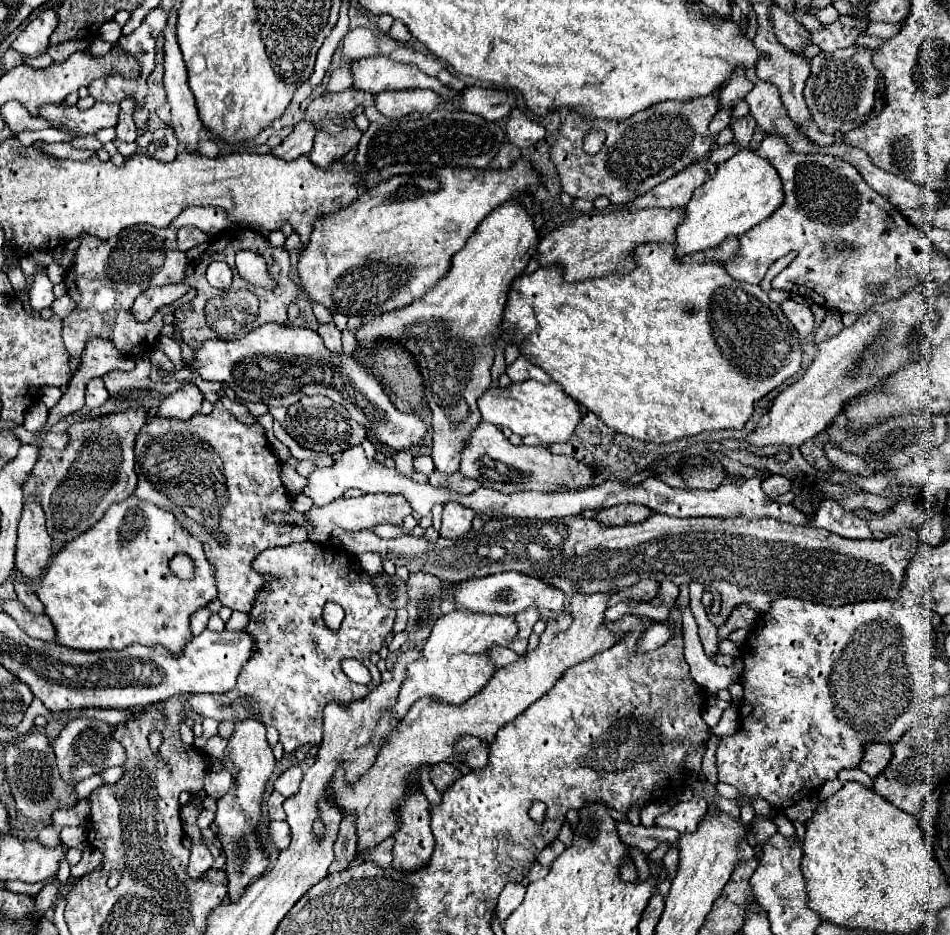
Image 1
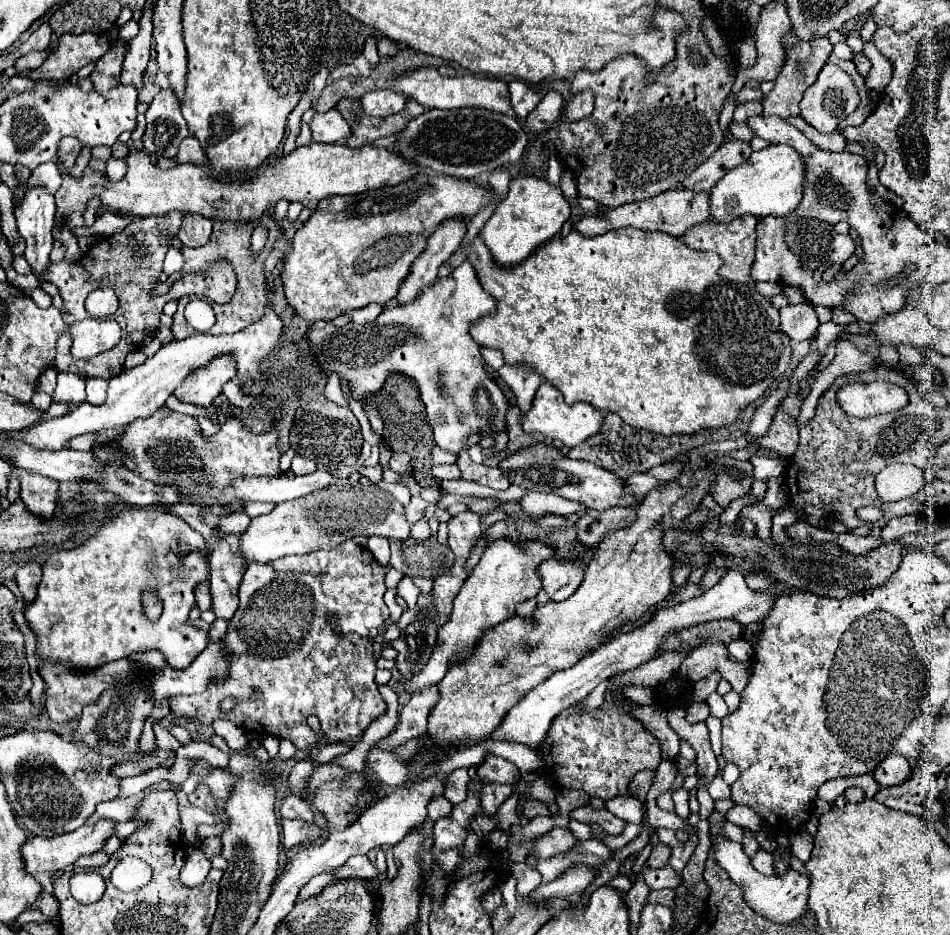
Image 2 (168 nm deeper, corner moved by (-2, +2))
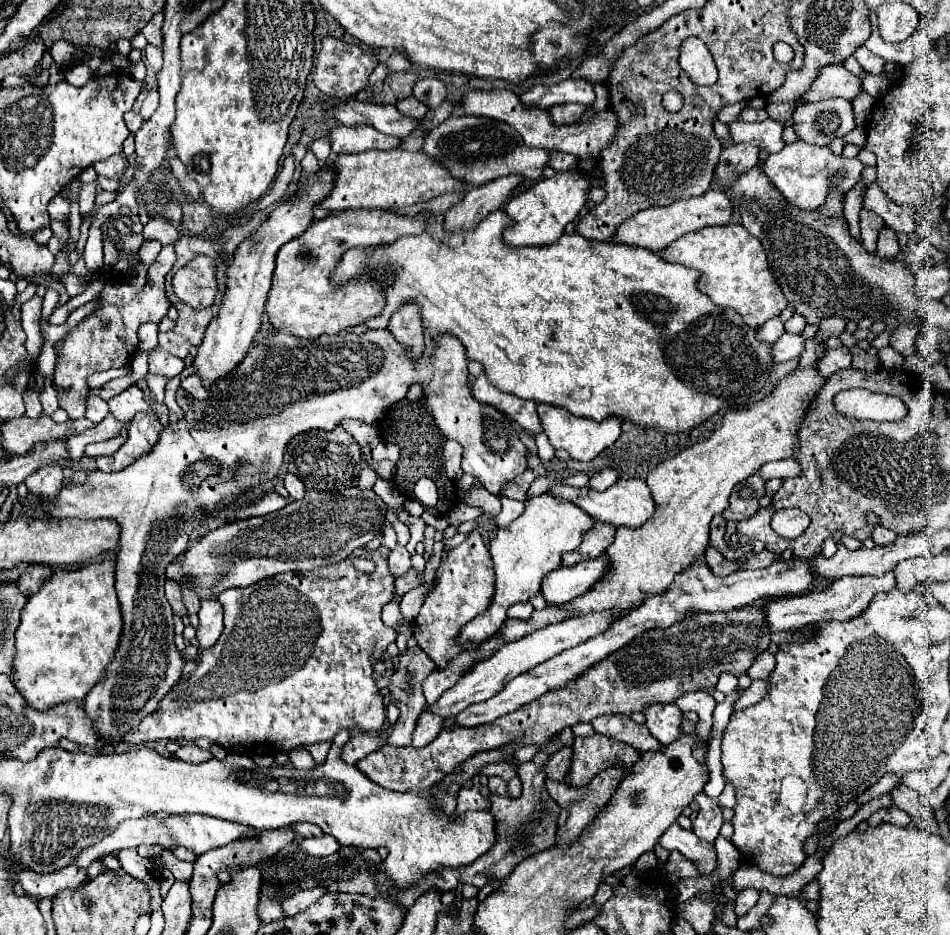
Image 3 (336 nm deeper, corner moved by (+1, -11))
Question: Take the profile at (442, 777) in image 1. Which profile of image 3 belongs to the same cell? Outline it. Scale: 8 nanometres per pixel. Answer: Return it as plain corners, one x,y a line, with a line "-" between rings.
471,786
471,788
461,788
459,794
457,794
457,812
459,814
465,814
465,812
471,812
471,810
487,810
489,808
489,802
479,794
479,788
477,786

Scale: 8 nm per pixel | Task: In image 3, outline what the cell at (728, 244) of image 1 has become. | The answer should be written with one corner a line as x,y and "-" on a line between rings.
739,222
727,226
707,226
689,232
663,250
663,260
703,272
699,290
707,294
717,306
737,310
743,316
745,324
761,326
769,318
779,316
783,308
787,308
787,300
779,292
767,268
767,258
761,242

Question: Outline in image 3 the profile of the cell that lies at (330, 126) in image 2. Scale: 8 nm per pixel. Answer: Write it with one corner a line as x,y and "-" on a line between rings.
335,126
325,134
331,142
331,152
333,154
345,154
345,152
365,152
365,150
393,150
399,144
399,138
395,136
385,136
377,132
371,126

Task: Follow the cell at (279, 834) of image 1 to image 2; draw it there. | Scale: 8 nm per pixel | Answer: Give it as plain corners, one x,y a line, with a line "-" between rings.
282,819
282,841
284,841
286,849
294,849
298,845
312,843
318,837
322,837
322,833
318,833
318,829
314,829
314,825
308,825
304,821

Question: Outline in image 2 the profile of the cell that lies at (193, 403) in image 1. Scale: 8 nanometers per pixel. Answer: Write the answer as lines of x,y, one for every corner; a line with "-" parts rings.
214,357
210,365
194,369
186,381
174,391
180,401
194,405
210,405
222,391
222,385
236,377
234,357

